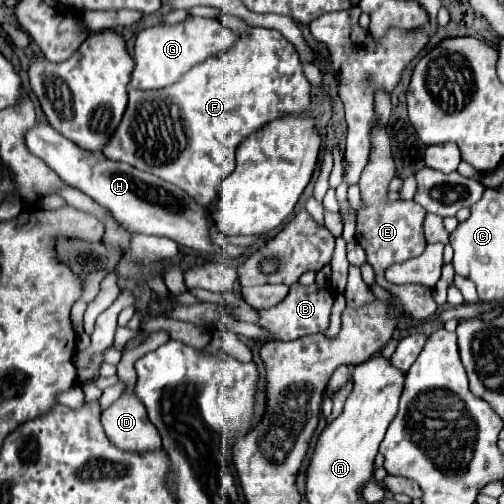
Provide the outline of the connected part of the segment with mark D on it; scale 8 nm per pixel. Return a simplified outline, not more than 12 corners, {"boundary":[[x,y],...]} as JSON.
{"boundary":[[135,391],[101,415],[109,439],[129,451],[161,447]]}

